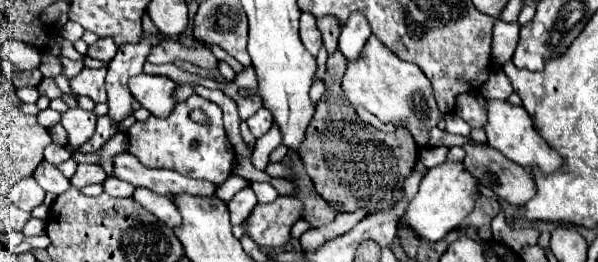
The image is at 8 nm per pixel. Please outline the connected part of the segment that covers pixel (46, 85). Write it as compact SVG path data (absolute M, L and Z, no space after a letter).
M44 78L37 87L37 90L41 96L46 96L50 100L62 95L61 90L56 86L54 80L51 78Z

